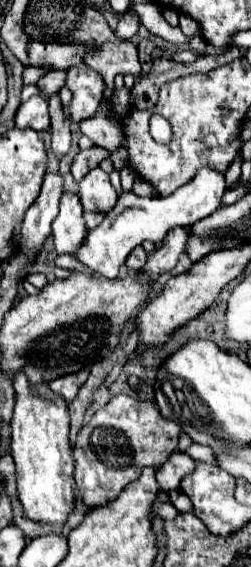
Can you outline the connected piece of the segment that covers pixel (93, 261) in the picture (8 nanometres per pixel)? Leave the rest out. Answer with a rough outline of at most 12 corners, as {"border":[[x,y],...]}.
{"border":[[204,166],[168,198],[122,192],[72,256],[116,278],[132,248],[162,242],[220,206]]}

